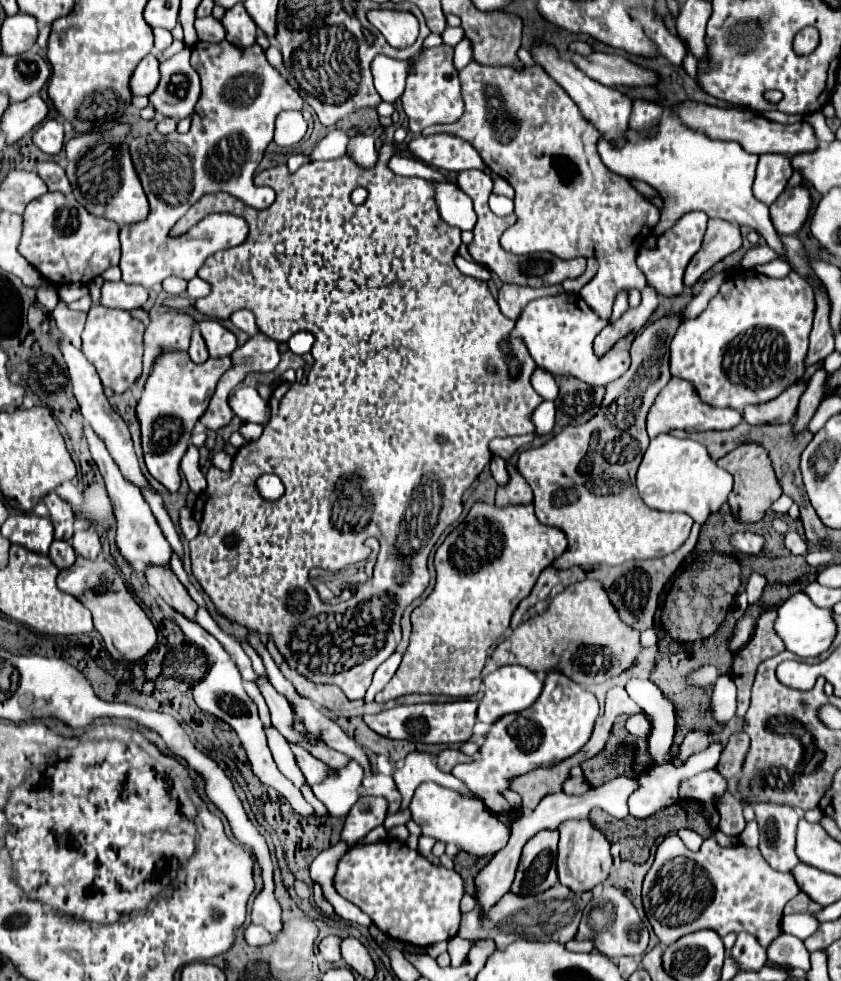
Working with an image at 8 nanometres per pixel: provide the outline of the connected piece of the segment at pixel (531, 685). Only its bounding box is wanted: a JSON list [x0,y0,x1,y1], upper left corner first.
[477,666,543,724]

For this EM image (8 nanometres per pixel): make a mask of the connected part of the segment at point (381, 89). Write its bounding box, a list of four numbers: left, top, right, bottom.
[371,56,415,102]

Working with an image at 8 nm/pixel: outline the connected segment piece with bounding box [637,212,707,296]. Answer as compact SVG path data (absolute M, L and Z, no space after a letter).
M689 212L685 214L667 234L657 240L657 248L641 248L637 254L637 266L647 276L647 282L663 296L677 296L683 290L683 272L689 264L691 256L701 248L701 240L707 228L707 216L705 212Z

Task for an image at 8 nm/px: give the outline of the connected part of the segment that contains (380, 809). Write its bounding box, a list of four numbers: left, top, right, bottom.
[341,796,387,848]

